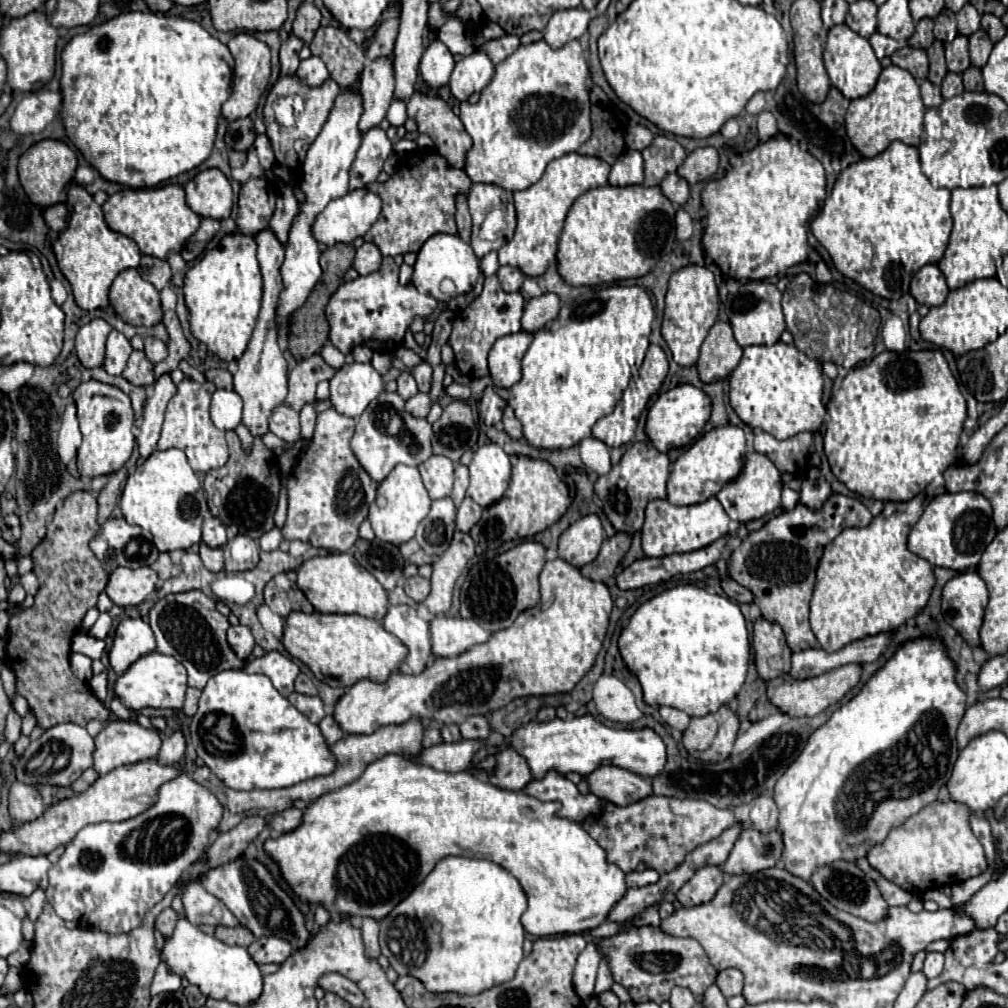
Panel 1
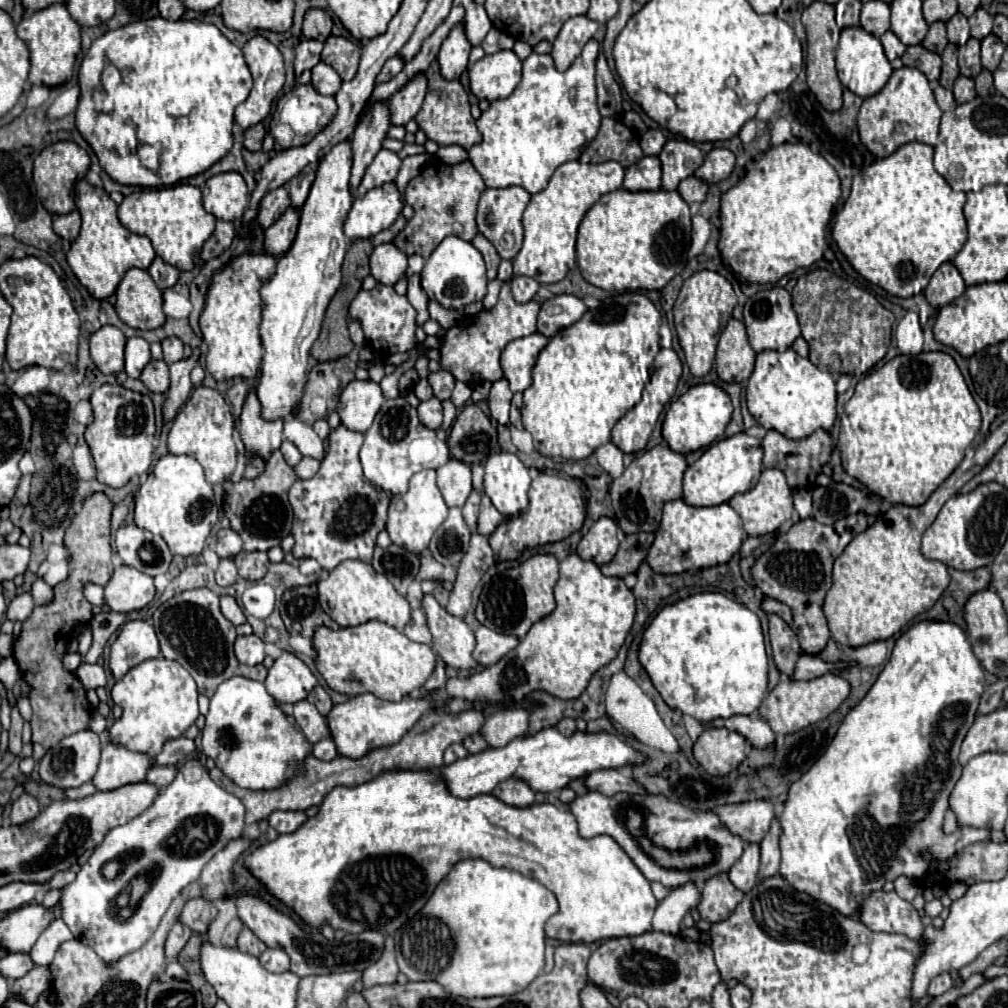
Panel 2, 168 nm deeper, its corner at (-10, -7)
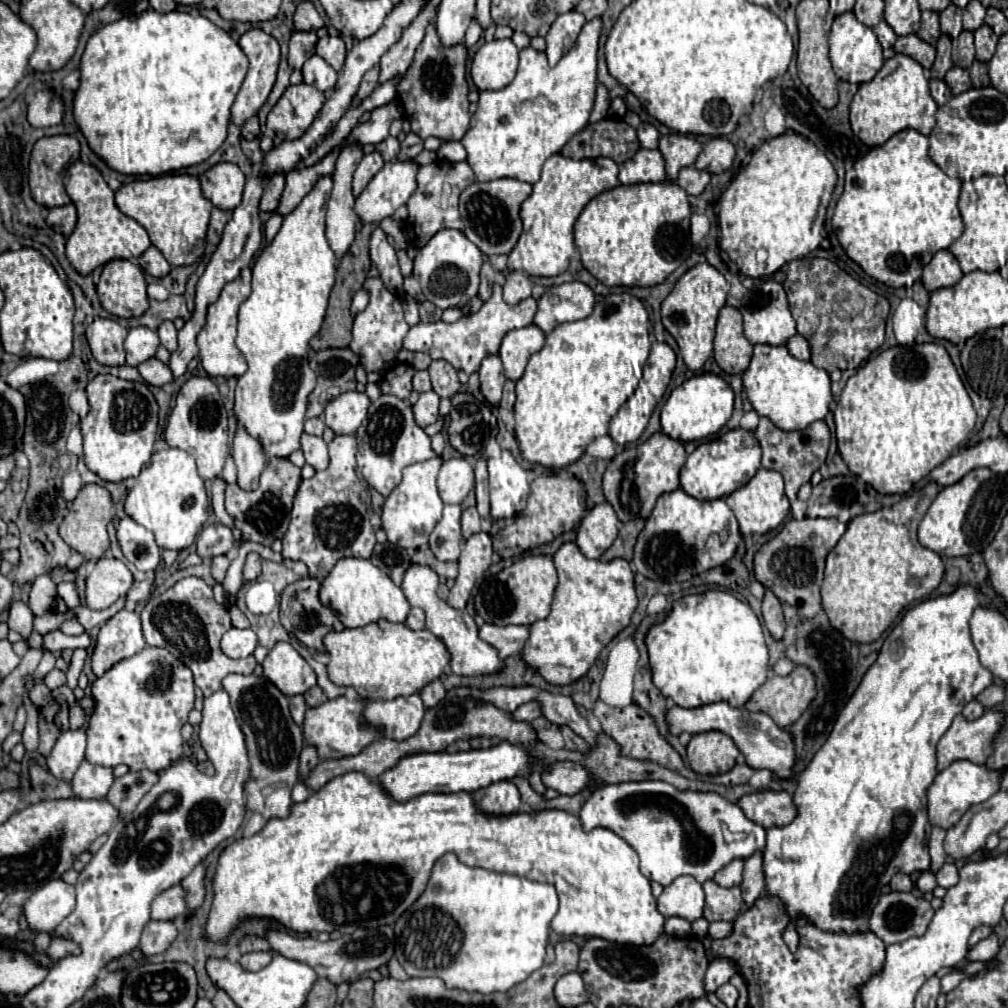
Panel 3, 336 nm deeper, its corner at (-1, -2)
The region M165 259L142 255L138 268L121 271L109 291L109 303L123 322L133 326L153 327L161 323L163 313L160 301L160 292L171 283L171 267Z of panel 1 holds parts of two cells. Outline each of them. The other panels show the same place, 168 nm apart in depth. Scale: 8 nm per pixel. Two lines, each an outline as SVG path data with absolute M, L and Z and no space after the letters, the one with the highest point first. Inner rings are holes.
M142 255L140 264L138 266L138 273L145 281L149 281L154 285L154 289L159 292L165 288L172 281L171 267L165 259L158 259L158 257L151 257L149 255Z
M138 268L121 271L108 297L116 315L129 325L153 327L163 320L160 292L141 277Z

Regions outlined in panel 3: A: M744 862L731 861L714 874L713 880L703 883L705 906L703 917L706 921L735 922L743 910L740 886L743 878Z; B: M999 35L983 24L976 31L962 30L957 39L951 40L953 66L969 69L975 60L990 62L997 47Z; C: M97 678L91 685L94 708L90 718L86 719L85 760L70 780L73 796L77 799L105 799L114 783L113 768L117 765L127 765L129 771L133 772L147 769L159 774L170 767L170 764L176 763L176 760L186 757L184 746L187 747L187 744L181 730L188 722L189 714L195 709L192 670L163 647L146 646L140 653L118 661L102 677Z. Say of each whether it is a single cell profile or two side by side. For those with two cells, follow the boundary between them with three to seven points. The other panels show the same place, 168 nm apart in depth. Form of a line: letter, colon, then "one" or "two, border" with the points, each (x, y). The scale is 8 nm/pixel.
A: two, border (712, 880), (724, 887), (738, 886)
B: two, border (973, 32), (974, 46), (975, 59)
C: two, border (85, 760), (87, 759), (94, 764), (101, 764), (112, 768)

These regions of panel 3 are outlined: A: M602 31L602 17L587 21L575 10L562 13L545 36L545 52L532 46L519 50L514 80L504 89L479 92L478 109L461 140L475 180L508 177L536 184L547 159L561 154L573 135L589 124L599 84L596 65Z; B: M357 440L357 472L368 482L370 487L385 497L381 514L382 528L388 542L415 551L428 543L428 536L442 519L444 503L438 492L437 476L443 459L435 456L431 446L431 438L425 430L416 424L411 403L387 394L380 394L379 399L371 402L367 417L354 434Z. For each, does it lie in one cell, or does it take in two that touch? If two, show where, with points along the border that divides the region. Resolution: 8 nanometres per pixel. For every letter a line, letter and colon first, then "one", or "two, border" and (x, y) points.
A: two, border (587, 21), (577, 35), (573, 45), (553, 65), (546, 60), (545, 52)
B: two, border (434, 457), (408, 464), (402, 470), (400, 481), (385, 498)

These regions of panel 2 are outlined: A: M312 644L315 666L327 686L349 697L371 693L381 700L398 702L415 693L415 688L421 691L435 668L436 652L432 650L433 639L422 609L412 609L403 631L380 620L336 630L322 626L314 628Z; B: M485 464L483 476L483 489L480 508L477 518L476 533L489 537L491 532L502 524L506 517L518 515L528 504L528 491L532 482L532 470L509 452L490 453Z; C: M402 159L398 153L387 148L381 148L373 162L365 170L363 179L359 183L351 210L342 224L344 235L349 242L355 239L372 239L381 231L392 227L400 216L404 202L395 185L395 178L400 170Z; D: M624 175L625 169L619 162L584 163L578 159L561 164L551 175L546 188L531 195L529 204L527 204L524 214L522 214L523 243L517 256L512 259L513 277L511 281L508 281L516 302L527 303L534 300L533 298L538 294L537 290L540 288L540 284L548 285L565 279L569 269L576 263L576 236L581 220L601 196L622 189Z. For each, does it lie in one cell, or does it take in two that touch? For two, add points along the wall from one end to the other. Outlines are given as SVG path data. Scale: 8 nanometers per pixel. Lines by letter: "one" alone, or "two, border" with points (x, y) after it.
A: two, border (401, 632), (411, 639), (431, 647)
B: two, border (482, 493), (492, 505), (504, 518)
C: two, border (393, 181), (373, 187), (363, 195), (355, 196)
D: two, border (513, 277), (515, 275), (528, 275), (539, 285)

